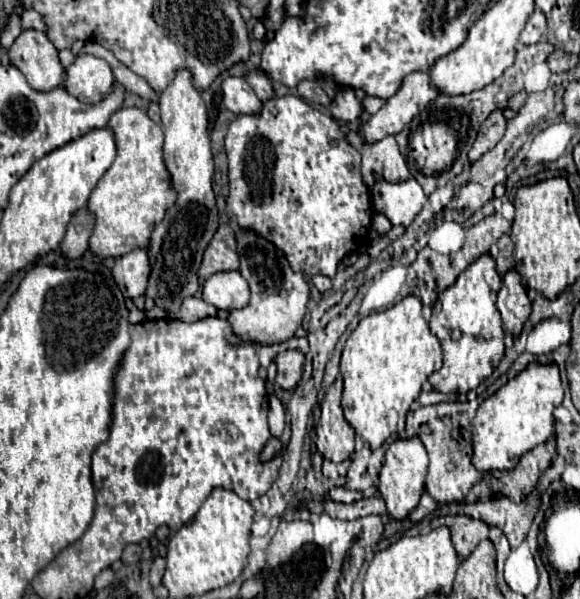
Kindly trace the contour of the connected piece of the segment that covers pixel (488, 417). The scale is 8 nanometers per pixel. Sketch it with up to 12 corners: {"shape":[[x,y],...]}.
{"shape":[[556,365],[528,369],[478,407],[472,465],[514,469],[554,435]]}

